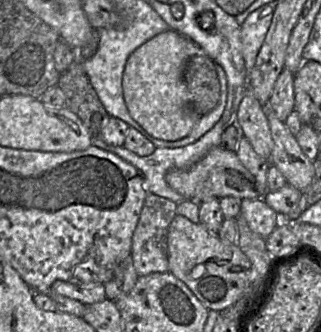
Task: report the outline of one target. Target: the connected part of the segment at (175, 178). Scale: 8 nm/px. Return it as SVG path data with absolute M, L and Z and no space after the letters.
M219 147L211 149L200 161L187 169L170 170L165 180L185 200L199 204L213 198L263 199L265 195L258 191L255 177L243 166L236 153Z

